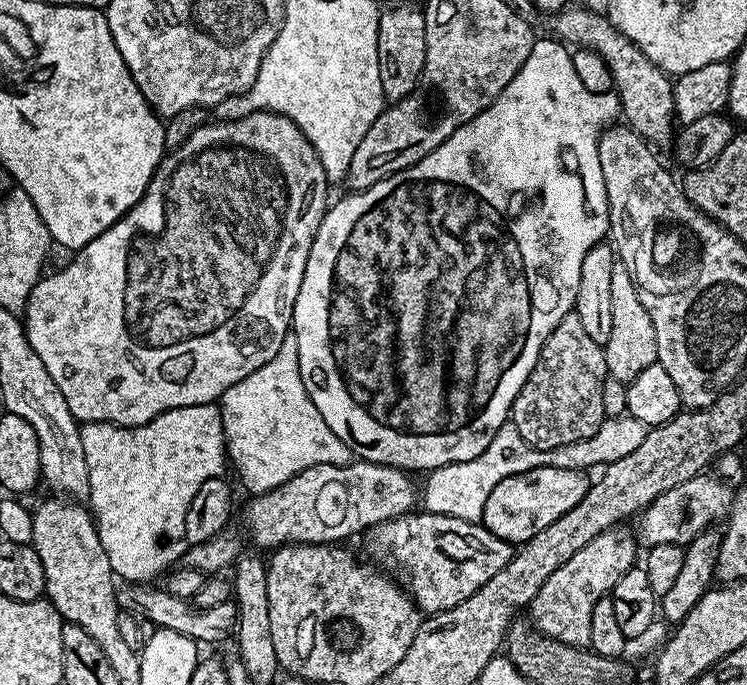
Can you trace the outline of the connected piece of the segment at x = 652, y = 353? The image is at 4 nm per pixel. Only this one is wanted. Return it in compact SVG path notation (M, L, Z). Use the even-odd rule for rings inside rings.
M617 262L610 270L610 302L612 302L612 333L610 342L602 345L609 376L613 376L624 385L632 383L646 366L656 363L658 342L654 338L654 322L650 322L650 314L646 306L642 306L642 298L638 298L638 290L630 270Z

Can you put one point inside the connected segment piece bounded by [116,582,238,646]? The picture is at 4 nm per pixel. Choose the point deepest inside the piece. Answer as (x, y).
(205, 625)

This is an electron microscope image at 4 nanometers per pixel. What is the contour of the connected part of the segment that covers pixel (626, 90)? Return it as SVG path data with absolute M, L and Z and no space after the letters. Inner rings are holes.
M569 6L560 9L551 20L552 28L557 32L553 33L565 45L588 49L605 60L612 75L615 91L620 95L623 119L629 128L653 145L664 144L668 139L673 139L672 124L674 125L676 108L674 84L669 73L660 69L650 58L646 58L646 54L642 54L642 50L634 41L626 38L610 23L607 15L589 12L588 9L579 6Z

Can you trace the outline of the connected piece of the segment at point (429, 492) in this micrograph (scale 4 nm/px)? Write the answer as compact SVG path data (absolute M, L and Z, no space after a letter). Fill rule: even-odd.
M630 415L606 418L600 429L588 440L579 440L577 444L567 444L562 448L549 453L540 451L539 448L531 448L518 434L518 430L510 422L505 422L496 431L490 446L478 454L478 458L470 458L470 462L458 462L447 464L445 468L433 468L427 473L428 485L422 488L422 504L427 511L434 514L442 514L450 518L462 518L468 523L483 521L486 498L490 498L490 490L502 482L502 478L510 478L522 474L526 470L545 467L551 463L558 468L574 468L577 470L589 470L595 464L607 466L613 464L618 458L626 458L626 454L632 453L646 438L649 425L638 422L638 418Z

